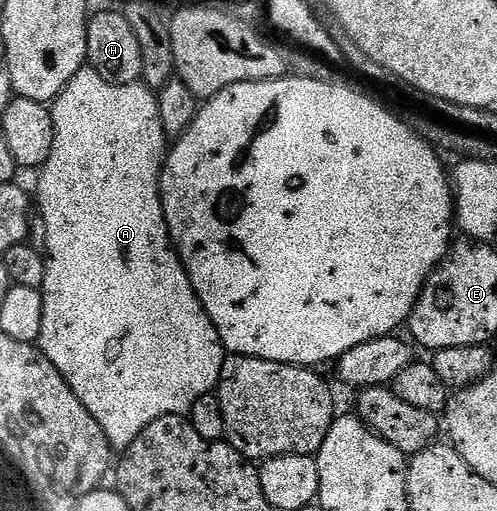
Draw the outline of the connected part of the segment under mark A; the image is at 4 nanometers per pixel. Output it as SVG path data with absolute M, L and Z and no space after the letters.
M85 65L78 73L74 73L74 77L70 77L68 84L52 100L50 110L54 121L54 149L50 149L50 157L44 162L43 167L39 168L40 184L36 187L37 193L40 194L38 215L44 218L43 250L46 252L46 277L42 288L44 304L38 346L58 369L58 373L62 373L78 401L82 401L82 405L91 413L94 421L98 421L102 433L106 433L108 444L113 449L127 449L140 436L142 429L146 429L146 425L167 415L184 415L191 412L192 406L201 397L217 390L226 358L224 342L205 313L204 306L200 304L200 298L192 288L188 272L184 270L179 254L168 235L166 217L160 200L160 173L164 170L166 158L166 136L160 120L157 92L144 86L140 81L114 85L106 81L106 77L99 75L93 67Z

